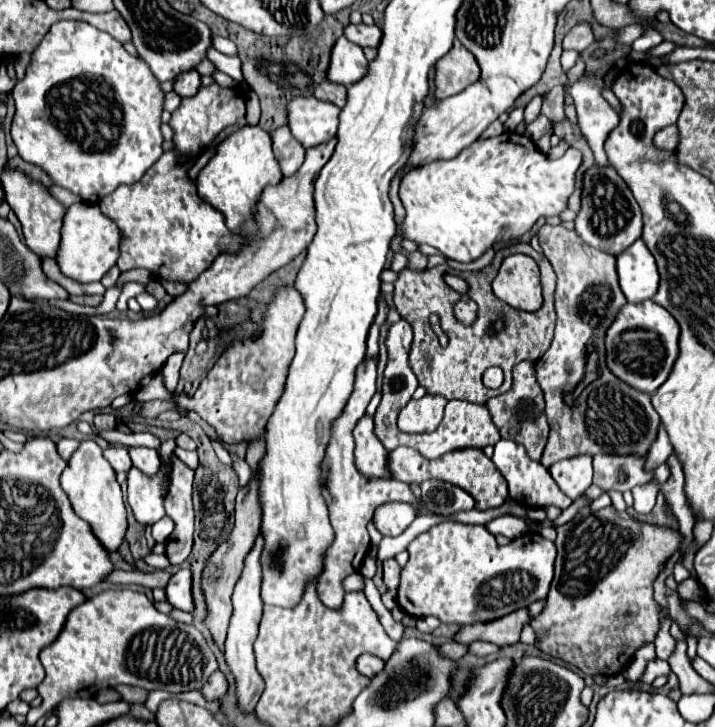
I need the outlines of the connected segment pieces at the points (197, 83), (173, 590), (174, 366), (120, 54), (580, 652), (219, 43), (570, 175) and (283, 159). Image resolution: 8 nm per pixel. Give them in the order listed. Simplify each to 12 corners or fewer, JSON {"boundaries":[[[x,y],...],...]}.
{"boundaries":[[[185,71],[175,79],[175,91],[191,97],[201,87],[199,71]],[[181,567],[169,579],[167,601],[193,611],[193,577]],[[173,353],[163,367],[165,385],[175,389],[183,355]],[[61,21],[15,83],[11,137],[99,203],[163,153],[161,83]],[[613,505],[557,527],[537,647],[611,677],[655,639],[681,533]],[[213,37],[213,47],[237,55],[237,45],[227,37]],[[515,131],[403,177],[407,239],[469,263],[561,215],[583,163]],[[289,127],[275,129],[273,151],[285,177],[305,161],[305,147]]]}

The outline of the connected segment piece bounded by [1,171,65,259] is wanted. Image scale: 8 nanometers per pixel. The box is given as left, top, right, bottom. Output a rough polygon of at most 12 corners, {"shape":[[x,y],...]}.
{"shape":[[1,175],[27,247],[57,257],[65,207],[41,183]]}

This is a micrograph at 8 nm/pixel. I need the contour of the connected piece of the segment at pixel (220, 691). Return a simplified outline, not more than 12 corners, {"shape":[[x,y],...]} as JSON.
{"shape":[[215,671],[201,691],[207,699],[227,693],[229,681],[223,671]]}

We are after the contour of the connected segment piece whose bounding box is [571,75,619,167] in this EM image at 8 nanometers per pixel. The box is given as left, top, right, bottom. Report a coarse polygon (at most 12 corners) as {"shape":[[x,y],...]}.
{"shape":[[583,75],[571,87],[579,127],[599,167],[603,141],[619,125],[603,97],[603,79]]}

